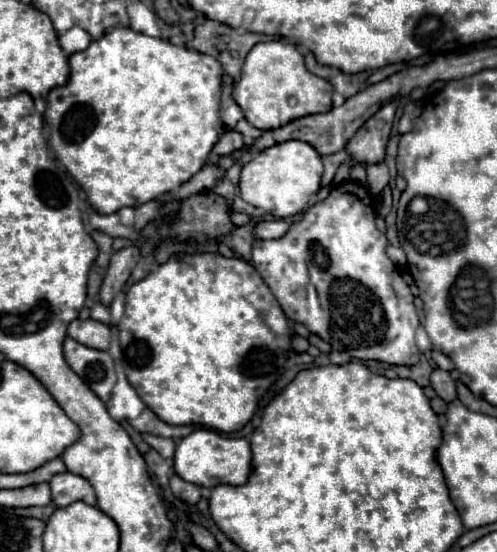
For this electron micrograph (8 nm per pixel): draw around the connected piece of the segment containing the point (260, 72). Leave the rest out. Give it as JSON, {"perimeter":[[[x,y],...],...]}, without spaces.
{"perimeter":[[[271,40],[255,44],[247,54],[241,80],[233,90],[233,98],[241,106],[249,124],[259,130],[273,130],[297,118],[331,110],[331,90],[333,86],[327,80],[305,68],[303,56],[293,44]]]}

